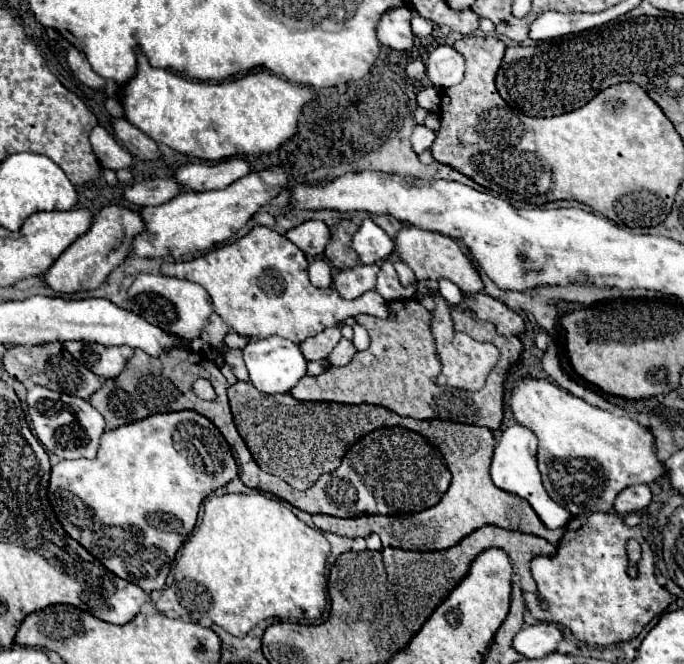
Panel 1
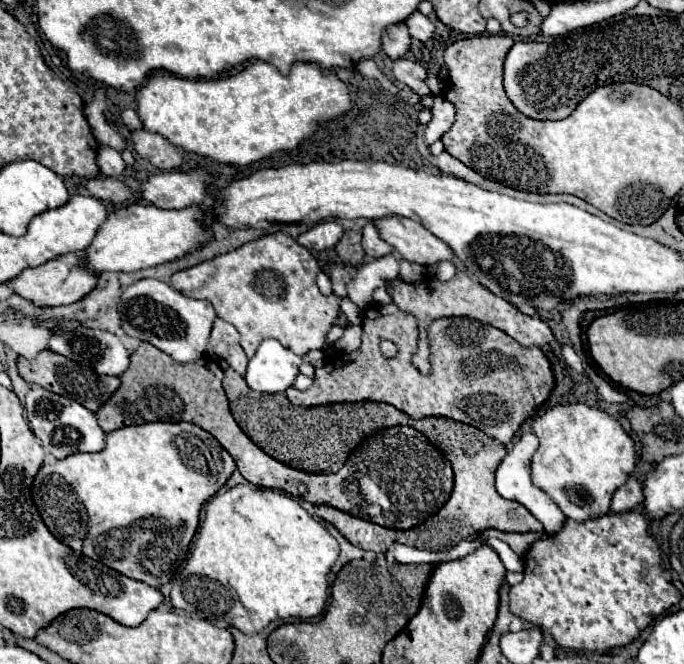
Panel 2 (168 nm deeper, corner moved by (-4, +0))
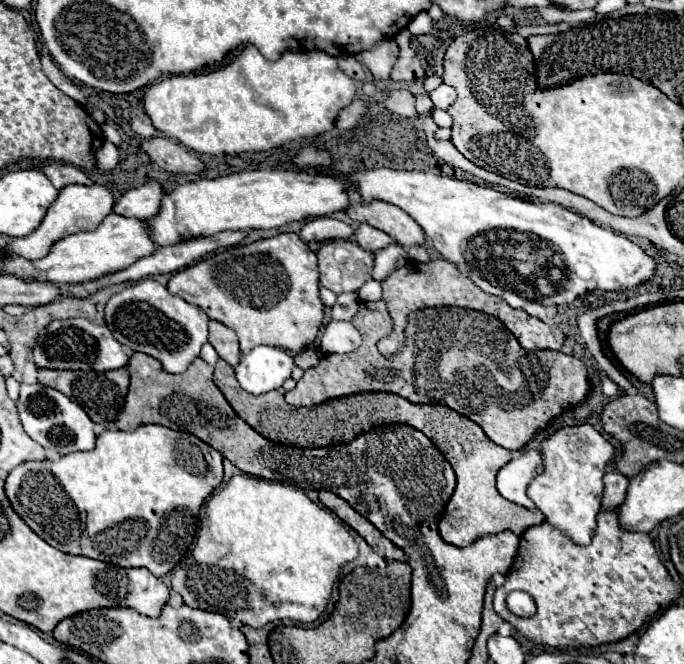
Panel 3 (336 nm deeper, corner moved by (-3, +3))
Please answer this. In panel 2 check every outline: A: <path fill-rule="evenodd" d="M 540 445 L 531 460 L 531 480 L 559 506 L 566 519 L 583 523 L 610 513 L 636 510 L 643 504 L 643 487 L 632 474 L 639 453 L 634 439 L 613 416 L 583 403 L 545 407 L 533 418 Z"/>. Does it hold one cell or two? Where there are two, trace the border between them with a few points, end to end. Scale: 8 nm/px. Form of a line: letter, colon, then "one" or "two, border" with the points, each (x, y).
A: two, border (631, 476), (612, 493), (609, 505), (611, 512)

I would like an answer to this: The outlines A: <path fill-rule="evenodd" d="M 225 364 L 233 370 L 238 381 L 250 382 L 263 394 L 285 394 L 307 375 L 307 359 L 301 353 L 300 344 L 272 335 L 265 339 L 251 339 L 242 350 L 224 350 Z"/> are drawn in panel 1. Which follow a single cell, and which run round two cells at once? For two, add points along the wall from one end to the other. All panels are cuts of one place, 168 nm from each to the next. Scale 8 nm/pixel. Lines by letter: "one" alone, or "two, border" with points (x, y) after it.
A: two, border (242, 350), (242, 358), (250, 381)

